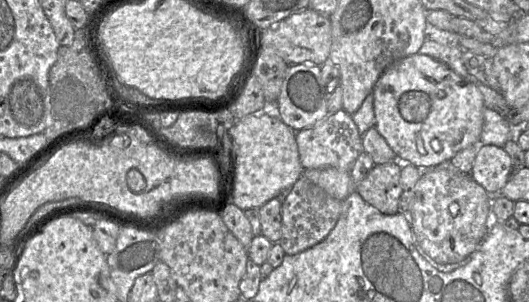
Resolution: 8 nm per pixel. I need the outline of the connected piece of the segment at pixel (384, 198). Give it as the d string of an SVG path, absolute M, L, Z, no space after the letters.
M394 161L375 164L367 176L356 185L356 192L369 205L383 214L399 212L402 193L401 168Z

